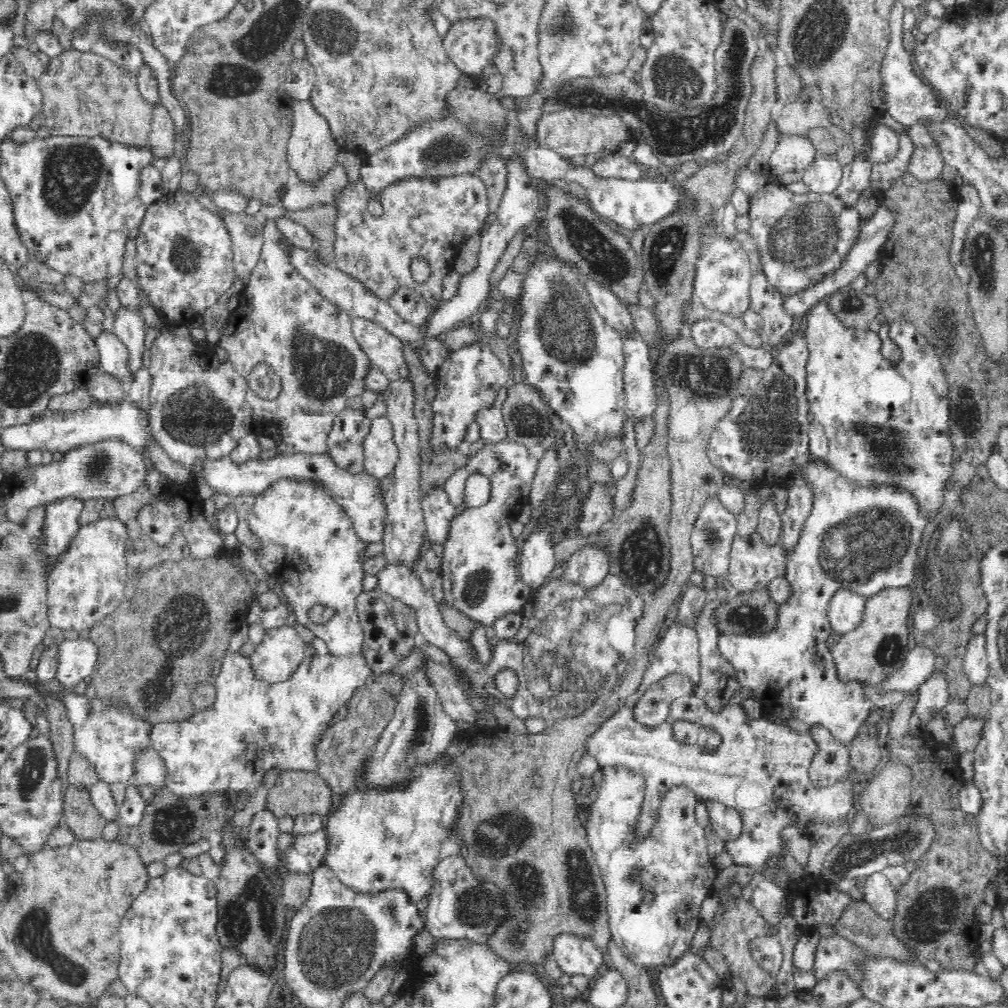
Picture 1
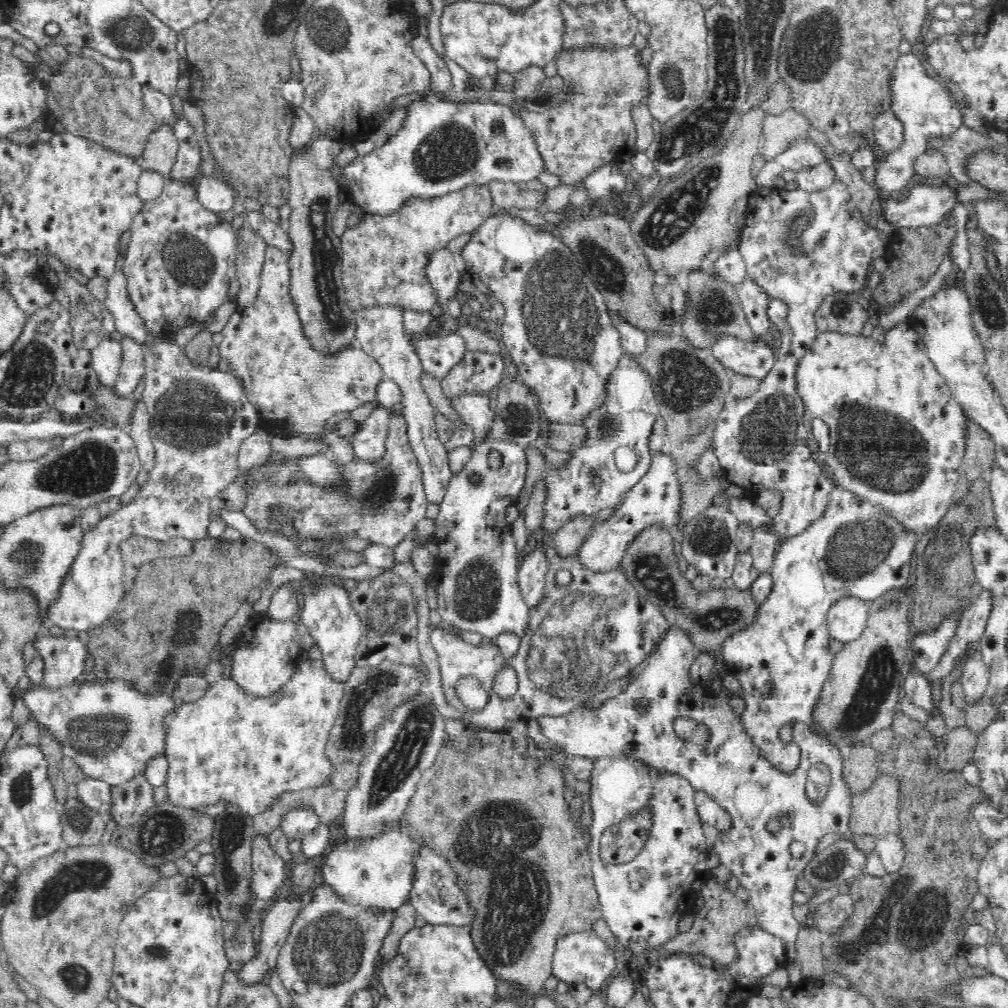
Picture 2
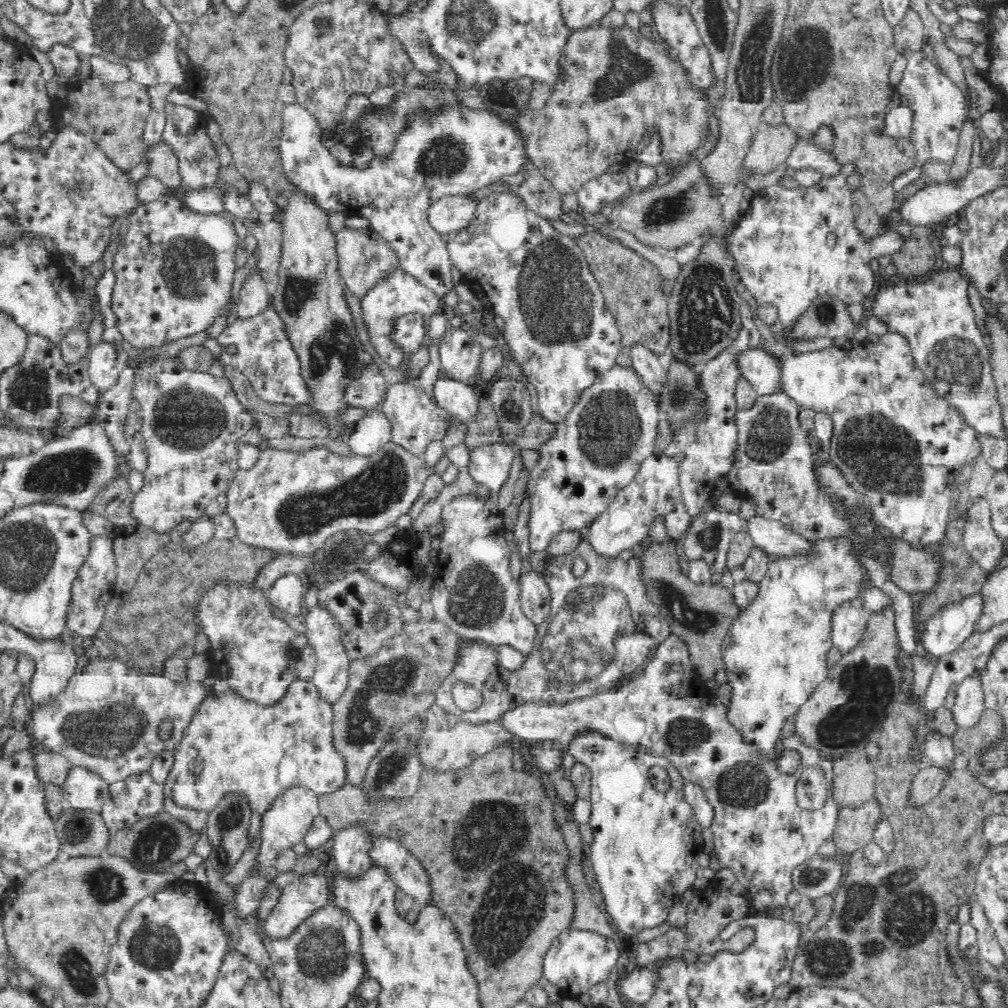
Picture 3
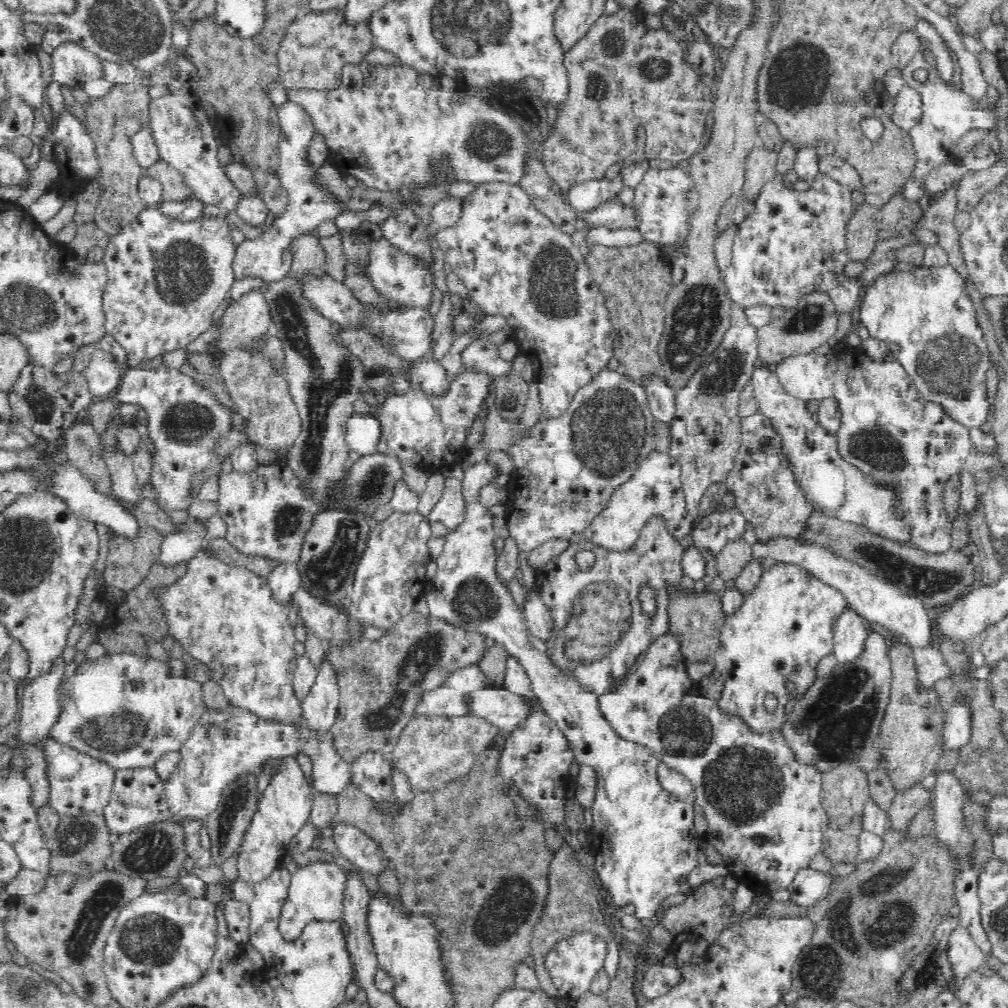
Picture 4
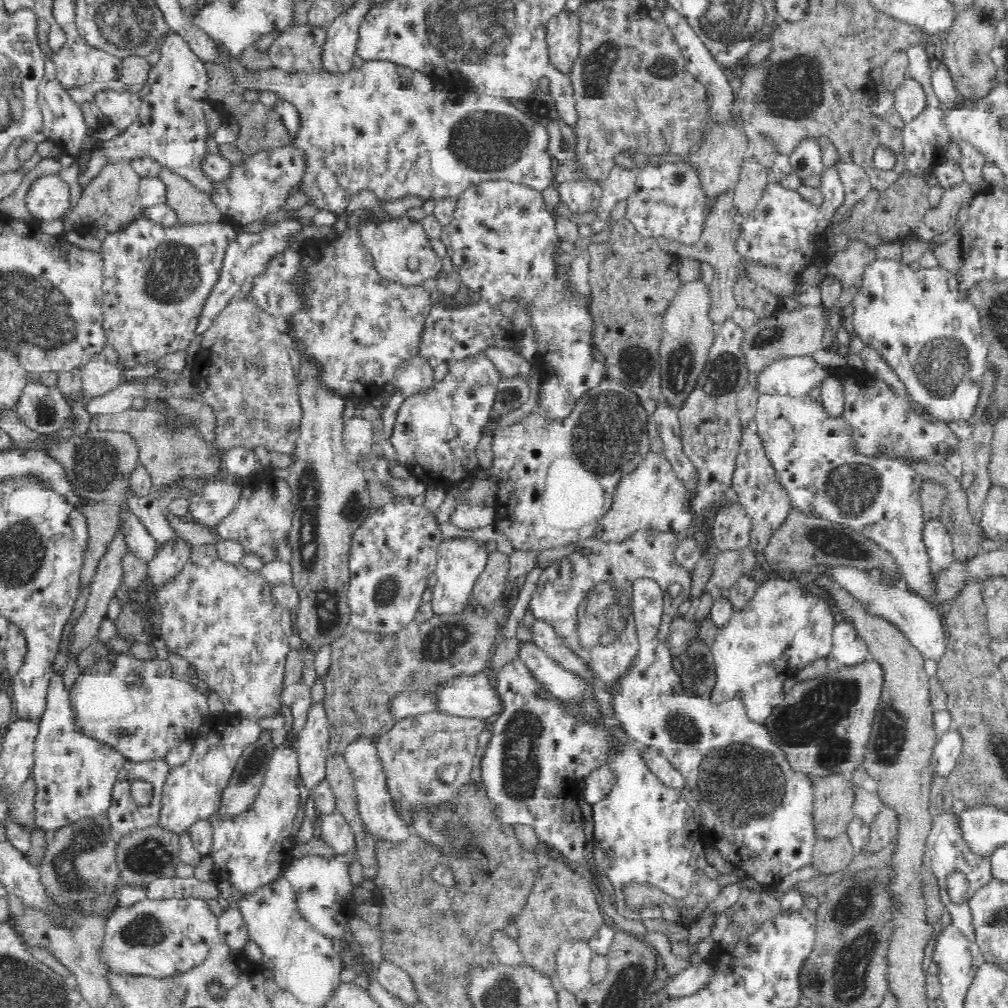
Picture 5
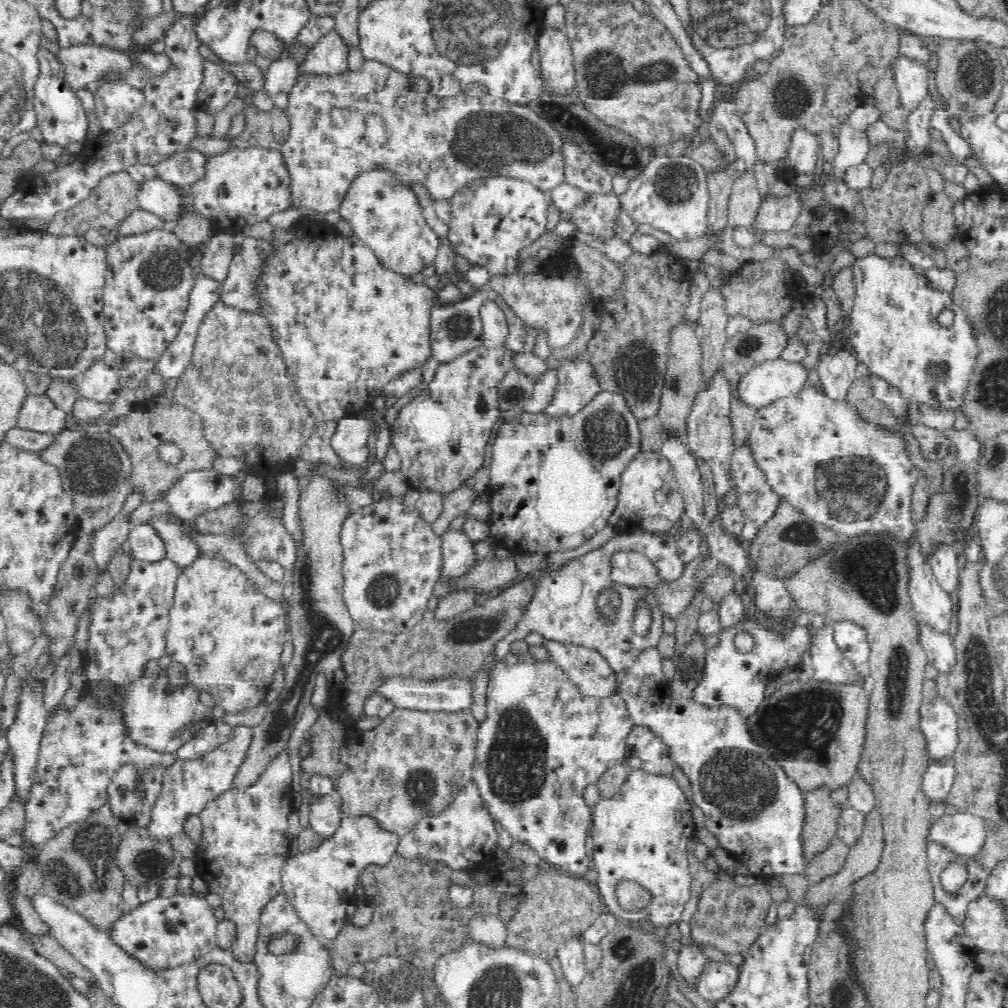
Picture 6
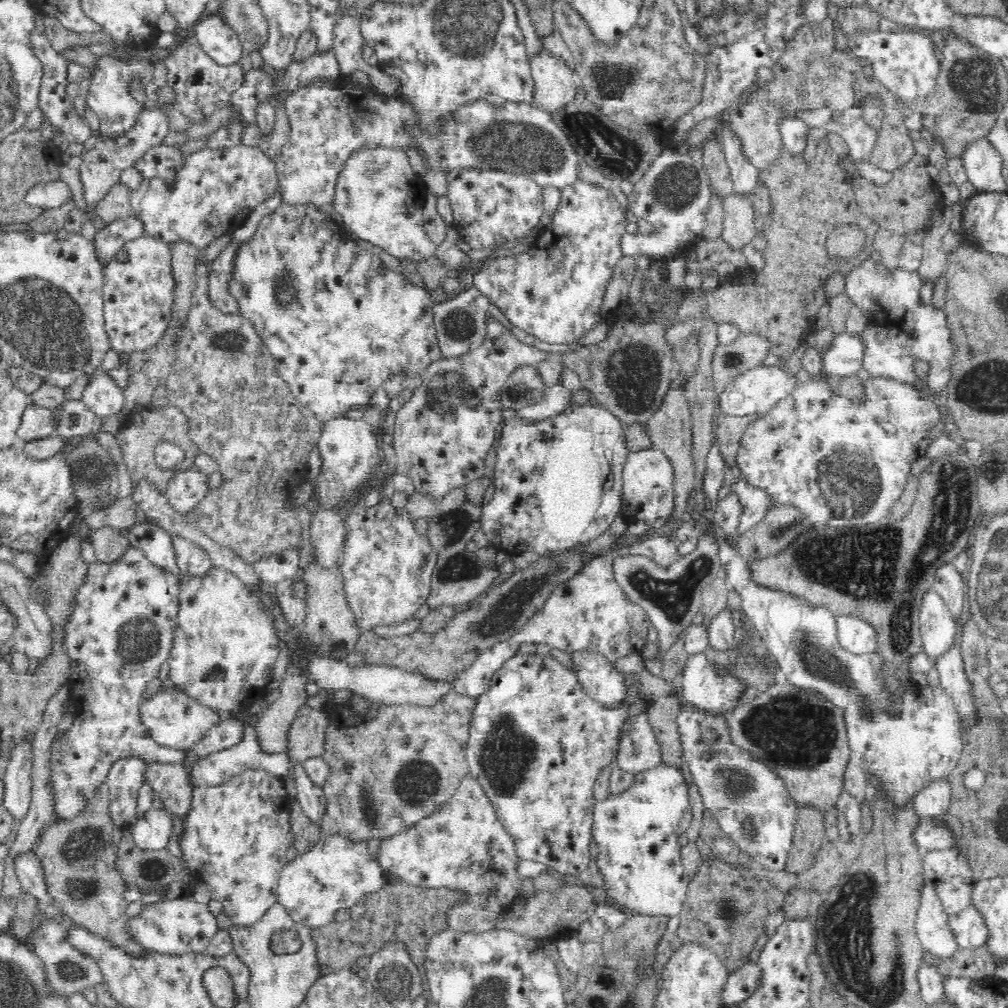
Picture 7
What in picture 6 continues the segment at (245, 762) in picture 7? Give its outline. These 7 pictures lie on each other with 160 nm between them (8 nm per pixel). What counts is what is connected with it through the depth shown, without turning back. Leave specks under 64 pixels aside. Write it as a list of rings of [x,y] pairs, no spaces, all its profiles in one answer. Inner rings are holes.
[[[245,725],[235,727],[235,735],[228,742],[221,744],[197,759],[178,759],[165,769],[161,793],[157,796],[154,808],[150,810],[150,820],[142,829],[154,840],[170,839],[174,834],[183,831],[183,824],[190,814],[200,814],[207,802],[232,787],[233,780],[248,756],[252,741],[252,729]]]

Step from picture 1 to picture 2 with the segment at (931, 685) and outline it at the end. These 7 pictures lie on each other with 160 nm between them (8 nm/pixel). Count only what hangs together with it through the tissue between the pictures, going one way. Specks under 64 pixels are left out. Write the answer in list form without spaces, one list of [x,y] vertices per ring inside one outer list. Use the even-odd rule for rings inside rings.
[[[980,589],[970,607],[964,608],[956,636],[952,638],[945,658],[934,671],[928,674],[928,682],[942,682],[953,670],[954,660],[960,656],[960,653],[966,650],[972,642],[978,642],[982,638],[994,604],[995,596],[993,593],[990,590]]]

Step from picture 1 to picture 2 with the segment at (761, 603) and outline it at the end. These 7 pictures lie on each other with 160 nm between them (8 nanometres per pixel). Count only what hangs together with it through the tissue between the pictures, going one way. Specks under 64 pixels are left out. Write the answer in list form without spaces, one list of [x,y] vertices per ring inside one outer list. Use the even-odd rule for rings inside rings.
[[[657,525],[644,530],[631,542],[620,564],[620,572],[626,573],[626,578],[630,580],[629,587],[638,590],[643,598],[660,609],[671,627],[677,626],[690,637],[696,653],[718,656],[718,661],[722,661],[723,656],[720,655],[723,642],[731,634],[751,623],[758,607],[756,603],[752,603],[750,592],[735,586],[720,590],[711,587],[701,593],[696,591],[688,578],[680,573],[681,568],[670,532]]]

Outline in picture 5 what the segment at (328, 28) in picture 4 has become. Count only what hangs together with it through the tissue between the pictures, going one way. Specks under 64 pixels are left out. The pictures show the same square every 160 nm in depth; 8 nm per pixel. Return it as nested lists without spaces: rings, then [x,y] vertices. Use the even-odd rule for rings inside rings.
[[[302,21],[280,33],[267,50],[273,67],[288,73],[322,71],[320,50],[326,40],[325,30],[308,26]]]

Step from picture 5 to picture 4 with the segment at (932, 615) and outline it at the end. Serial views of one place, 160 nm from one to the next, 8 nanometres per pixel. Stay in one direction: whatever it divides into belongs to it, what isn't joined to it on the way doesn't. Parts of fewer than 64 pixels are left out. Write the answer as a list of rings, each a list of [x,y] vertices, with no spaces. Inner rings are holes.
[[[781,537],[768,545],[760,542],[751,546],[753,557],[770,558],[778,563],[793,563],[806,570],[809,576],[821,580],[822,583],[838,590],[847,601],[847,607],[855,610],[866,621],[876,622],[886,626],[888,630],[903,636],[911,648],[930,648],[934,640],[934,626],[932,618],[928,616],[928,608],[922,600],[901,592],[896,586],[888,584],[878,574],[872,574],[858,564],[844,560],[818,545],[808,545],[798,541],[798,538]]]

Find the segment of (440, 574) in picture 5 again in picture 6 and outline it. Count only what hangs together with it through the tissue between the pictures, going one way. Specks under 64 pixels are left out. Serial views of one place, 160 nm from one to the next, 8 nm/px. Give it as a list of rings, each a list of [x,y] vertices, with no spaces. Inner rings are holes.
[[[449,530],[441,537],[443,549],[443,572],[448,579],[453,579],[468,572],[476,564],[474,543],[462,530]]]

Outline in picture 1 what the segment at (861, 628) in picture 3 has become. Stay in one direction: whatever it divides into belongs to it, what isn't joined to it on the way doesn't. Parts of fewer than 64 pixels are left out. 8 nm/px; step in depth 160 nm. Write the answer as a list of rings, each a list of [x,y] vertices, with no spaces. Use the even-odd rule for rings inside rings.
[[[840,590],[829,603],[828,620],[836,634],[852,633],[864,618],[867,598],[853,591]]]

